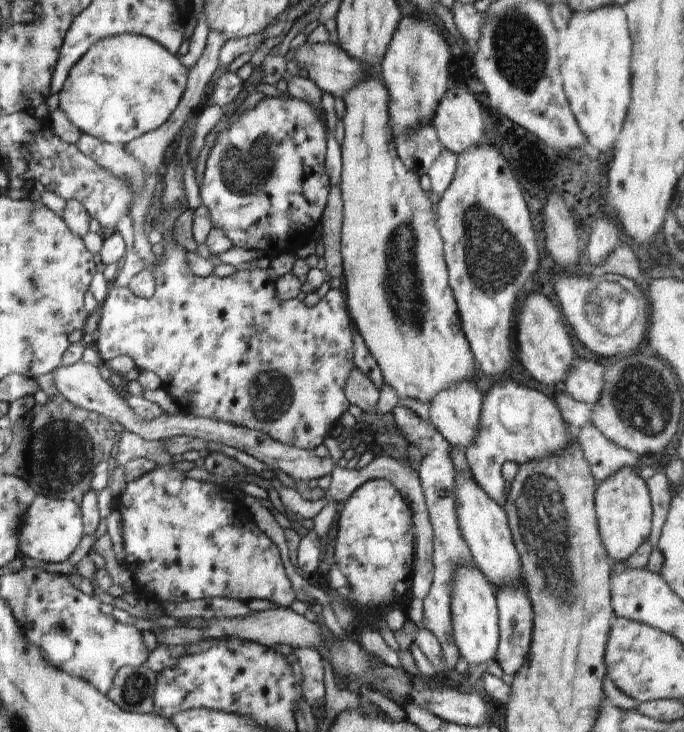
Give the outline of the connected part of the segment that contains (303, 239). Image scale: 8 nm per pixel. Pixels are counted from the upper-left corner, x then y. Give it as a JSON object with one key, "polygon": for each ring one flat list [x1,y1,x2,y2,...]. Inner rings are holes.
{"polygon":[[265,97,252,110,246,112,230,128,225,129,218,138,216,144,211,148,206,161,206,168,202,185,199,186,201,204,208,208,210,220,213,227,222,229,228,240,234,247,243,248,244,250,262,251,268,258,277,257,279,254,293,254,304,244,311,240,312,233,316,226,321,224,321,218,327,203,328,193,331,189,328,181,328,175,324,172,324,156,326,153,326,122,321,121,319,113,307,101,300,99,288,100,283,97]]}

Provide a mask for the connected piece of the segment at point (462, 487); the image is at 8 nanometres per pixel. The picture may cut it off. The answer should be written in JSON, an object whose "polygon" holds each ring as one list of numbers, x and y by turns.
{"polygon":[[470,471,455,474,453,492,458,526,464,542,470,549,473,564,482,571,492,586,496,586,498,589,510,585,520,586,520,580,522,580,521,559,517,553,504,509,482,490]]}

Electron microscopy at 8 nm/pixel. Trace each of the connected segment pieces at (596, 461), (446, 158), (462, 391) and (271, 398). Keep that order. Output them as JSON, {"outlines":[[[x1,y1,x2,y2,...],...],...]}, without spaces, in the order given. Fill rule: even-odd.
{"outlines":[[[592,423,583,424,575,431,576,440,598,484,620,467,639,468,638,455,606,438]],[[442,149,442,152,432,161,432,166,428,169,428,176,431,180,431,188,428,192,432,208,438,204,440,197,454,178,457,165,457,154,448,149]],[[468,379,461,380,459,383,452,383,451,387,443,388,431,398,429,420,451,446,466,448,472,444,478,432,482,399,483,394,480,389]],[[181,160,178,162,178,164,176,164,175,161,172,161,169,165,167,165,164,168,163,174,164,174,164,181,165,181,166,185,165,185,165,189,163,192,163,196,161,198,161,201,162,201,161,215,163,216,163,220,161,221,161,223,163,226,163,236,164,236,162,243,165,248,165,251,164,251,163,255,160,256,161,260,155,264,155,270,153,271,153,276,155,277,155,283,156,283,155,292,151,298,145,299,145,298,137,297,136,295,134,295,128,286,113,286,113,285,110,286,108,294,106,295,106,300,97,308,98,314,100,315,100,320,98,322,97,329,94,332,94,342,96,344,96,348,98,348,97,353,100,355,100,358,103,360,104,366,106,365,106,363,109,360,112,360,116,357,119,357,119,356,130,357,131,360,134,361,135,366,137,368,139,368,141,371,152,370,152,372,154,372,154,374,156,374,156,376,158,376,158,378,160,378,160,380,162,382,160,388,165,389,166,392,168,392,168,394,170,394,170,396,172,396,174,402,182,410,182,412,184,412,186,414,194,415,195,417,206,417,208,419,216,419,217,421,224,421,225,423,232,423,233,425,246,427,246,428,249,428,249,429,252,429,255,431,260,431,260,432,265,432,265,433,274,432,274,438,272,438,272,440,281,442,282,444,285,444,286,446,298,447,299,449,308,449,309,451,314,451,314,449,319,444,322,444,324,442,324,438,330,436,330,432,331,432,334,424,336,424,336,420,339,421,342,414,346,410,348,410,348,407,350,406,348,399,346,398,346,395,344,392,344,383,345,383,345,380,348,378,348,373,352,370,352,367,354,366,354,364,353,364,353,338,352,338,352,331,351,331,352,320,351,320,351,318,349,316,349,312,347,310,346,297,344,296,343,288,341,288,339,290,330,290,324,297,322,297,319,300,319,302,317,303,317,305,315,307,306,307,304,305,304,303,298,299,283,301,282,299,278,298,278,295,275,293,276,274,273,271,273,269,270,267,268,267,266,269,254,269,251,271,236,271,232,275,224,277,224,278,219,278,219,277,215,276,214,274,212,274,208,277,198,277,198,276,194,275,190,271,188,262,186,261,186,249,183,248,180,244,178,244,175,239,173,240,170,238,174,221,176,220,176,218,178,218,178,216,182,212,188,210,187,202,186,202,186,194,184,191,183,182,182,182],[165,238,167,238,167,241,165,240],[296,318,300,318,300,320,302,320,302,318,304,318,304,334,306,334,306,336,308,336,308,334,310,334,310,342,306,342,306,344,304,344,304,346,302,346,302,348,304,348,304,350,302,350,302,356,304,356,304,358,300,358,300,356,296,356,296,352,294,352,294,350,292,350,292,338,294,338,294,322,296,322],[244,360,246,360,246,362,244,362],[296,375,298,375,298,408,296,408,296,404,294,404,294,402,292,402,292,384,290,384,290,382,294,382,294,380,296,380],[290,402,292,402,292,406,290,406],[288,406,290,406,290,410,292,410,292,420,278,420,278,418,284,418,284,416,286,416,286,414,284,414,284,412,286,412,286,410,288,410]]]}

